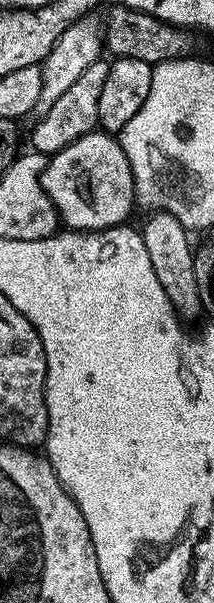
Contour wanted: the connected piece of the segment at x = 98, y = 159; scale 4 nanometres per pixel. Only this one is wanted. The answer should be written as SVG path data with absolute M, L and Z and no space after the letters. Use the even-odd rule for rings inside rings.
M95 131L68 143L59 153L47 160L42 172L42 186L56 207L61 224L70 231L97 231L111 229L114 225L129 222L130 212L136 209L134 180L128 155L122 149L121 140L105 131Z

